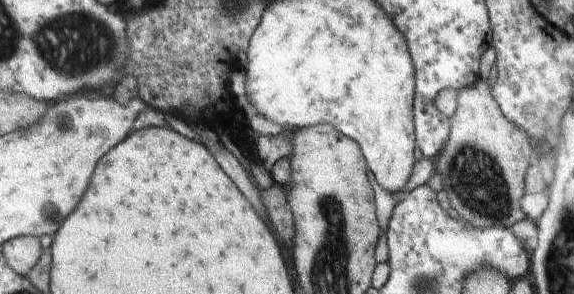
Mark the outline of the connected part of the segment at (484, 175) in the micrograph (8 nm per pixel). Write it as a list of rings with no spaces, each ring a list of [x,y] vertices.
[[[478,77],[473,84],[458,89],[457,108],[454,115],[449,118],[448,139],[432,161],[435,172],[440,176],[442,190],[446,193],[451,208],[460,218],[479,228],[510,228],[512,224],[526,218],[520,209],[519,201],[524,195],[524,174],[530,166],[530,160],[533,159],[534,149],[530,149],[529,137],[502,115],[496,102],[491,98],[489,87],[485,80]]]

